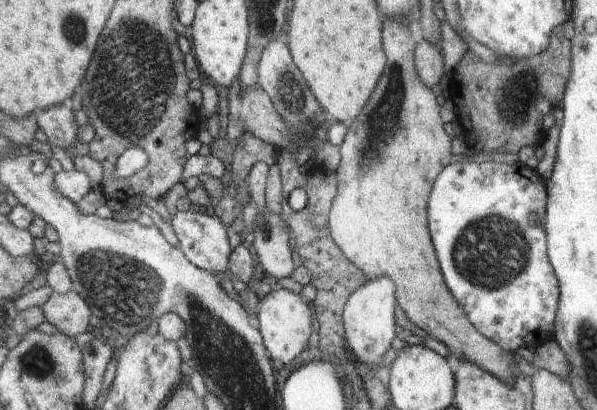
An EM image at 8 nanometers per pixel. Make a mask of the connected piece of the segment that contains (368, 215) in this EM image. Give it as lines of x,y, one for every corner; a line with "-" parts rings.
406,16
396,17
394,21
386,19
384,21
384,31
382,31
382,47
386,51
386,57
388,57
388,63
386,63
386,69
382,73
382,77
378,80
374,91
372,91
372,97
368,99
368,105
364,105
364,109
360,111
360,115
352,121
352,127
348,129
348,135
345,136
341,145
339,145
339,152
341,155
341,162
339,168
334,171
337,175
337,194
332,200
331,210
329,211
329,232
332,239
336,242
336,245
342,250
342,253
352,262
355,263
368,277
368,279
377,278
380,276
388,276
392,278
395,285
395,298
398,305
404,310
405,316
408,317
409,322
416,327
424,329
434,339
440,340
445,343
452,350
460,361
468,360
478,364
483,370
488,370
492,375
500,378
509,384
516,375
516,363
518,357
509,352
505,352
495,341
484,337
481,333
478,333
470,323
468,319
464,317
464,311
460,309
460,305
456,303
456,298
448,291
448,286
444,285
444,279
442,279
442,271
438,267
438,259
436,259
436,251
431,238
431,231
429,229
429,223
427,218
427,203
428,198
431,195
433,189
433,183
439,176
439,173
450,164
450,157
452,157
452,139
444,130
444,121
440,116
440,105
436,102
436,95
432,92
432,88
427,86
419,76
419,73
415,68
414,52
417,46
418,37
416,36
417,25
414,19
408,19

